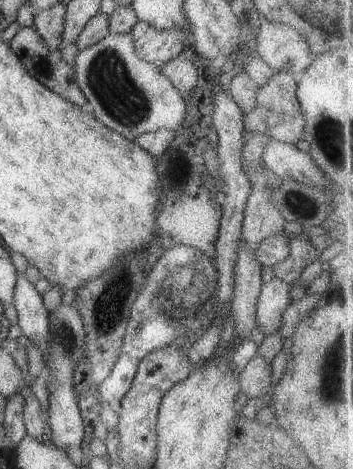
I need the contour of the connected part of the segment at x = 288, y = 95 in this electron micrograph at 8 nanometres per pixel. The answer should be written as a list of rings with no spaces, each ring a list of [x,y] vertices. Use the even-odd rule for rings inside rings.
[[[274,71],[268,83],[256,90],[255,108],[250,113],[242,114],[244,130],[266,134],[282,143],[295,144],[300,140],[304,133],[304,114],[295,94],[296,83],[290,72]]]

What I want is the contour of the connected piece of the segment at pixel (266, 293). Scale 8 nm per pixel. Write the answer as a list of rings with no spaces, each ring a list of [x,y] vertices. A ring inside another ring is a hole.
[[[273,277],[269,282],[262,283],[256,302],[256,326],[263,334],[271,334],[282,325],[281,314],[289,306],[291,286]]]

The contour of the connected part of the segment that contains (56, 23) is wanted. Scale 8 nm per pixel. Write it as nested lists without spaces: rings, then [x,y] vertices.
[[[57,2],[52,7],[34,13],[32,27],[50,51],[60,45],[65,11],[66,5]]]

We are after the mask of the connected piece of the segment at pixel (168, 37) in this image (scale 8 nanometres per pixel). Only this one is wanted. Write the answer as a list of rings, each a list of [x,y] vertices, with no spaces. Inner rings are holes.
[[[137,21],[129,32],[135,54],[146,63],[161,68],[183,50],[187,36],[183,29],[160,31],[143,21]]]

